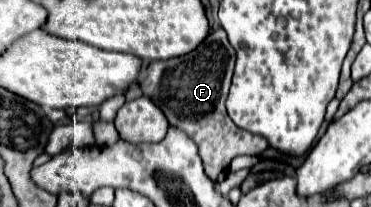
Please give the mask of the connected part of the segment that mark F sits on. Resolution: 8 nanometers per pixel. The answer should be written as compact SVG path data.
M218 27L194 51L182 57L150 63L148 75L140 81L140 89L164 111L168 123L180 127L182 131L188 133L188 137L196 141L200 157L204 161L204 171L214 181L220 173L228 169L234 157L258 155L268 147L264 137L238 129L226 113L224 101L228 95L234 61L236 51L228 43L226 31Z

